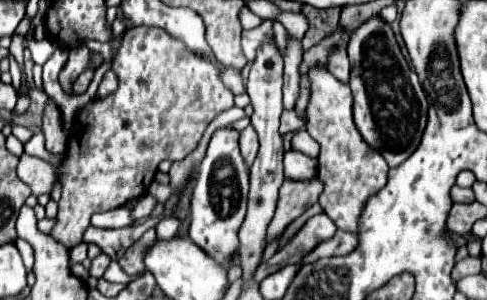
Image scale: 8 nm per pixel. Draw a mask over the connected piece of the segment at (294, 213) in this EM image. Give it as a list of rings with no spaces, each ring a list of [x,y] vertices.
[[[312,178],[308,182],[284,180],[284,184],[280,188],[276,214],[266,230],[266,244],[270,244],[274,238],[278,238],[282,234],[282,230],[294,218],[298,218],[304,210],[308,210],[314,202],[318,202],[320,188],[322,188],[322,184],[318,178]]]

